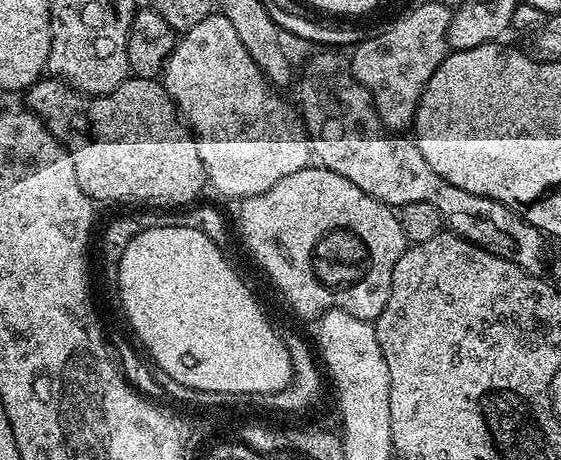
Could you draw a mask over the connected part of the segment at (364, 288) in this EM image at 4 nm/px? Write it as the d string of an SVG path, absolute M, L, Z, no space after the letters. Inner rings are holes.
M310 164L299 172L291 172L291 176L283 176L283 180L279 180L279 184L267 188L267 192L259 192L255 196L244 199L240 206L241 238L245 241L250 256L261 265L262 272L277 285L278 294L287 303L288 308L293 309L299 317L317 320L327 310L341 309L343 312L350 313L351 316L358 317L359 320L372 323L379 316L379 312L383 312L383 304L387 304L387 296L391 296L391 276L395 272L395 264L407 248L405 233L399 224L394 207L367 196L359 188L355 188L355 184L351 184L351 180L346 180L344 176L339 176L339 172L331 172L326 166L320 164ZM333 226L355 228L365 238L365 242L371 246L371 252L373 252L371 258L373 258L375 270L369 272L367 280L353 290L353 298L323 298L325 296L323 290L319 290L317 294L309 294L309 286L305 288L307 294L295 292L295 298L293 298L293 294L289 290L291 280L301 282L301 284L307 282L309 276L307 276L307 270L303 268L303 262L305 262L305 266L309 266L307 264L309 254L321 252L321 244L317 238L319 238L319 234L323 234L325 230L329 230Z

